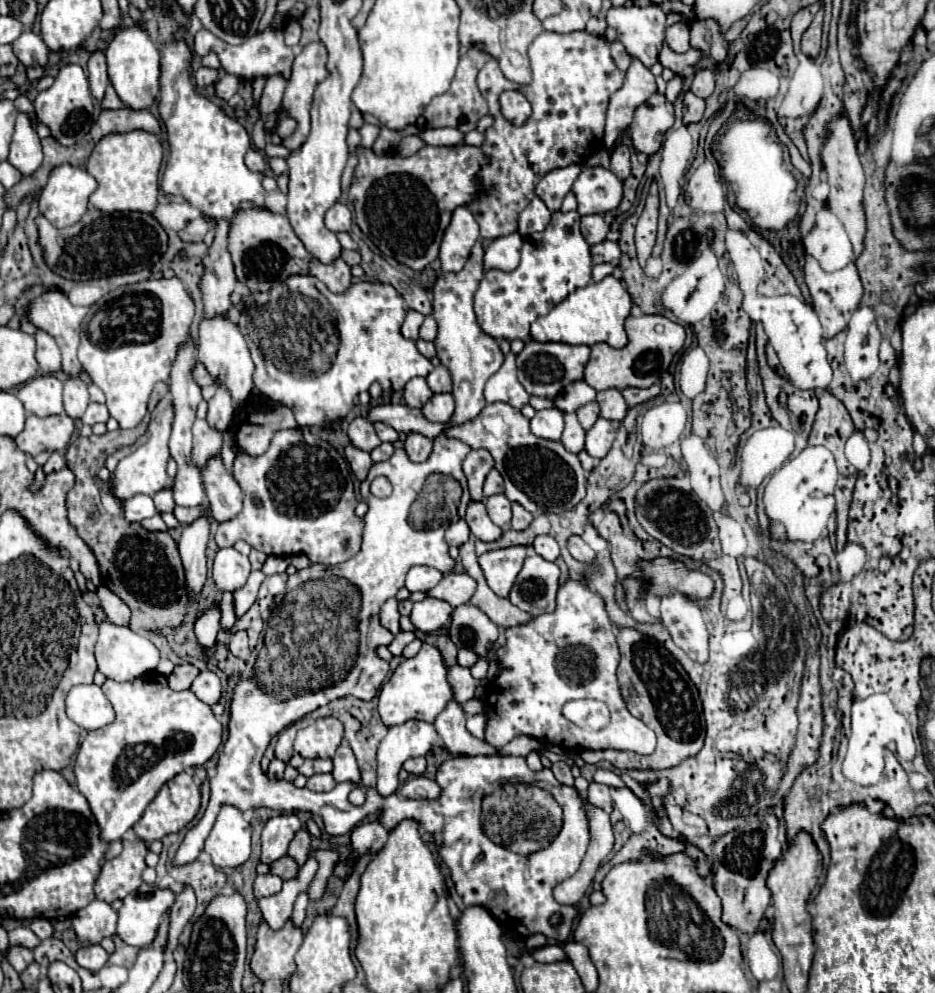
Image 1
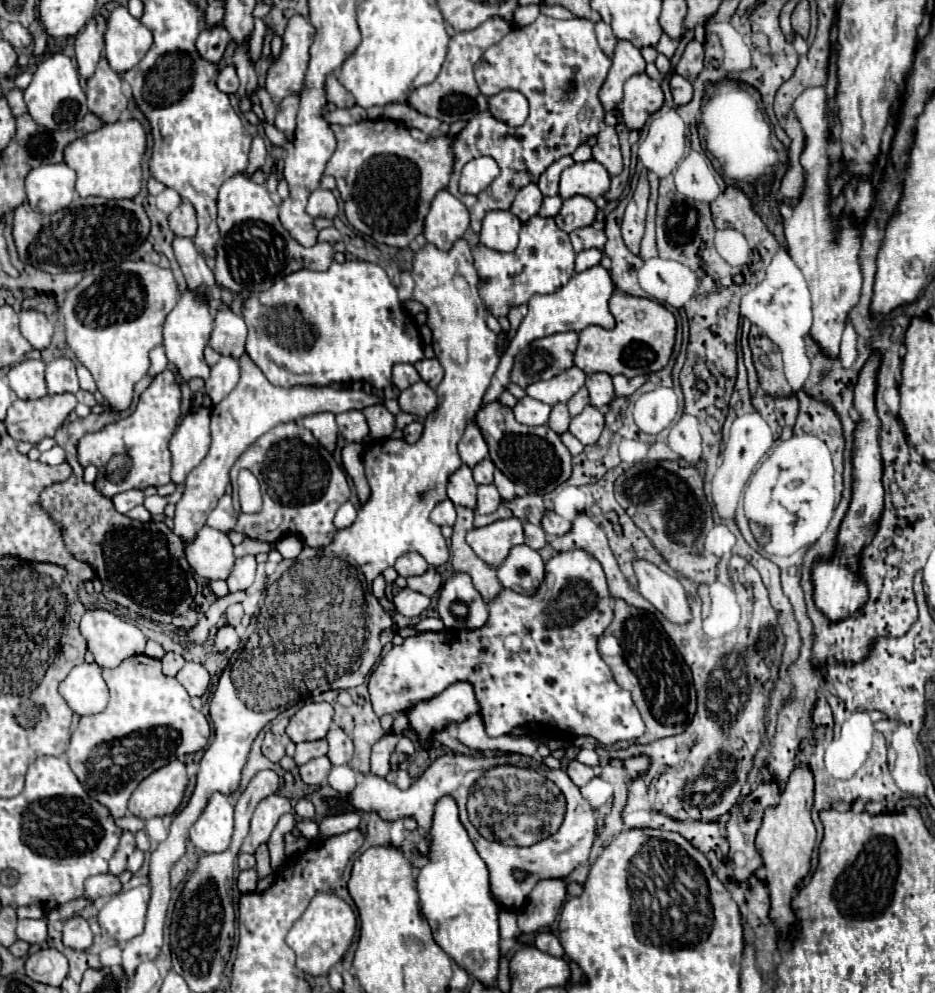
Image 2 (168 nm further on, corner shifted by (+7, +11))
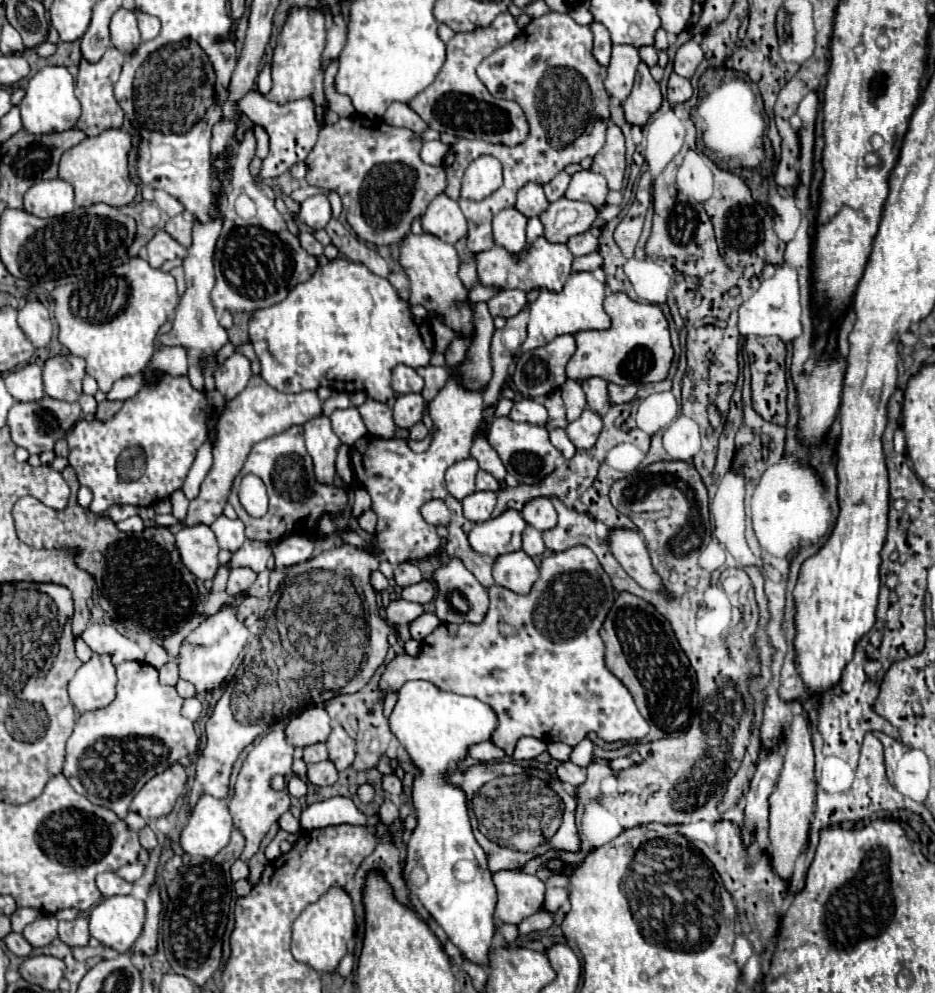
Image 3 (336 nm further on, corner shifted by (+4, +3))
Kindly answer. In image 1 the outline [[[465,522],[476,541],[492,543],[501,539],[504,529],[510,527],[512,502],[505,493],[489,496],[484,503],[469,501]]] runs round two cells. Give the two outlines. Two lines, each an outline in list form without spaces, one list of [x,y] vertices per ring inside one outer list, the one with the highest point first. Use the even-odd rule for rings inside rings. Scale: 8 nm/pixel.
[[[505,493],[494,494],[484,500],[487,515],[491,521],[501,529],[508,529],[512,519],[512,502],[507,499]]]
[[[469,501],[466,510],[464,520],[469,525],[471,535],[476,541],[492,543],[501,539],[504,529],[491,521],[484,503]]]

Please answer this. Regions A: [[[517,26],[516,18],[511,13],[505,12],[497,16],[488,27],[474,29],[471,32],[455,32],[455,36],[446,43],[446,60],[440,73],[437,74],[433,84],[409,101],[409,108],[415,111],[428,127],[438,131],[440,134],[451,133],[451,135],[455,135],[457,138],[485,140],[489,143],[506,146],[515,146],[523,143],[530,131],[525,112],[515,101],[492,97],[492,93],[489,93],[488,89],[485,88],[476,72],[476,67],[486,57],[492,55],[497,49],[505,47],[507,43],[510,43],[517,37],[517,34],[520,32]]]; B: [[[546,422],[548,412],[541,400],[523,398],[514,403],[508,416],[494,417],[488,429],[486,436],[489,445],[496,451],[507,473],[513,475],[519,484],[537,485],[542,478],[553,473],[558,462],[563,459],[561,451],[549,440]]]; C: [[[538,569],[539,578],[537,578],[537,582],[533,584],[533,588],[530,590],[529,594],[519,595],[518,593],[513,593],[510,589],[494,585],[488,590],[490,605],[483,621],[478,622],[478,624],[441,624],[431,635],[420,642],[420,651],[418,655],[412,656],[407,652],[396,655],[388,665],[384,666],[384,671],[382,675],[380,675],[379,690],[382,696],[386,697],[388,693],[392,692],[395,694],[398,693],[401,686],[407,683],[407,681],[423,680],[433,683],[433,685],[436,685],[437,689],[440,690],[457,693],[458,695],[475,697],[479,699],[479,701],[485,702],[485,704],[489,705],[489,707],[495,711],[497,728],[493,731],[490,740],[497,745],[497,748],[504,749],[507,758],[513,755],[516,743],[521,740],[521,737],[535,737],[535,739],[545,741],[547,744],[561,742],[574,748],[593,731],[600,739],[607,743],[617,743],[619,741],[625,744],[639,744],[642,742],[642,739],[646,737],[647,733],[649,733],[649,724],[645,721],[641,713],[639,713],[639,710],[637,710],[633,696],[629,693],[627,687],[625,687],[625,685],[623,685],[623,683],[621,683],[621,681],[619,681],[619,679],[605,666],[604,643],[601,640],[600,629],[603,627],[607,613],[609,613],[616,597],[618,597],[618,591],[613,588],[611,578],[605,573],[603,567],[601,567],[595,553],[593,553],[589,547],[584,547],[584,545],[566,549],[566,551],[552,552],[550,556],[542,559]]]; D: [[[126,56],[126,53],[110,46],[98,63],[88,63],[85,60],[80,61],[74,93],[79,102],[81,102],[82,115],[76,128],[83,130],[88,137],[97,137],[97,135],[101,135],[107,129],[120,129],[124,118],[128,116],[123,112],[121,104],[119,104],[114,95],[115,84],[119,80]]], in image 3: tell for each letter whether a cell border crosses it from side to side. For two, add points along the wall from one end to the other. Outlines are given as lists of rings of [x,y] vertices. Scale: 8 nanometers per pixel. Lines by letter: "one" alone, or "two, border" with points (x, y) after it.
A: one
B: two, border (507, 416), (517, 422), (545, 426)
C: one
D: one

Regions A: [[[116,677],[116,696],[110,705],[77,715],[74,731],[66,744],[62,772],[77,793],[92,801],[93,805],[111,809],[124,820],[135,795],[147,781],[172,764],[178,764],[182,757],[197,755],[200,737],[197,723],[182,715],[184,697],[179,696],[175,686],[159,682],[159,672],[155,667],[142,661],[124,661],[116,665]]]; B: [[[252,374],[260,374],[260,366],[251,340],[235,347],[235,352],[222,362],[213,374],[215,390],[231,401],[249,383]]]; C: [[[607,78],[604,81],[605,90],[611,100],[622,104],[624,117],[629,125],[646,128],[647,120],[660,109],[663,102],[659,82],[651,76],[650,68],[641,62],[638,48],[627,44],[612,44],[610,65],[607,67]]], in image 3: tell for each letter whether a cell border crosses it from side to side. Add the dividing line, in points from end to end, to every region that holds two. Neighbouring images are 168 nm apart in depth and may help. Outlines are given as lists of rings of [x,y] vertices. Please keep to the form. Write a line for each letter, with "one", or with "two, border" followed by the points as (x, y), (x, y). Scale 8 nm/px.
A: one
B: two, border (235, 352), (240, 352), (248, 358), (252, 373)
C: two, border (641, 62), (636, 69), (630, 93), (621, 103)

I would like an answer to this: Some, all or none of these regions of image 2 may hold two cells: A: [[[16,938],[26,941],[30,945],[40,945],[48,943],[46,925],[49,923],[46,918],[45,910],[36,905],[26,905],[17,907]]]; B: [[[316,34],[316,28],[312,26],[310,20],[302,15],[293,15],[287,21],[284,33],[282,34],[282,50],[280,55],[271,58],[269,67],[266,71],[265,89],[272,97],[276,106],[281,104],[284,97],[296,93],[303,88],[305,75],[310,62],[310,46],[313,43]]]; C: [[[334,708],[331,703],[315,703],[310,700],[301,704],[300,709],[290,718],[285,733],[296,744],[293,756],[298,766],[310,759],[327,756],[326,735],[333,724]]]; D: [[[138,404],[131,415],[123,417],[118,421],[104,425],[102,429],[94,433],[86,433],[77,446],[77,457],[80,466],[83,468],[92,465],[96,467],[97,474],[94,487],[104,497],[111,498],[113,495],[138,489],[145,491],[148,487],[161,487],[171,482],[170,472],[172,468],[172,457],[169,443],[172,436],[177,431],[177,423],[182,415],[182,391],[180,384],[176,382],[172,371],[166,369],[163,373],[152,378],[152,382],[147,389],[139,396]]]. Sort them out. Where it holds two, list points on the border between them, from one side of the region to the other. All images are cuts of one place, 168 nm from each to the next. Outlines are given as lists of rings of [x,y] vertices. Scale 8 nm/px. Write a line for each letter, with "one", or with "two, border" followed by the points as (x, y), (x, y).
A: two, border (45, 916), (31, 918), (17, 920)
B: one
C: two, border (324, 738), (298, 742), (296, 744)
D: one

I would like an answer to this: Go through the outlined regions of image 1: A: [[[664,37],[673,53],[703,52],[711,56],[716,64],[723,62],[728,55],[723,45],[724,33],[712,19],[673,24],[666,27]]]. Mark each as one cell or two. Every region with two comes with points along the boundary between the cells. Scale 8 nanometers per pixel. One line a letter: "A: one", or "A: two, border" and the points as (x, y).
A: two, border (690, 23), (689, 41), (693, 49)

